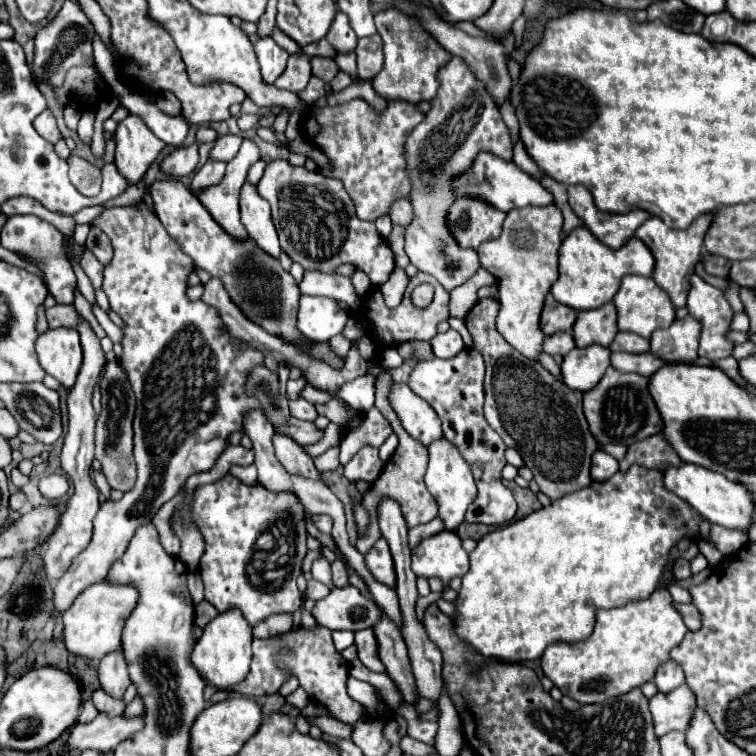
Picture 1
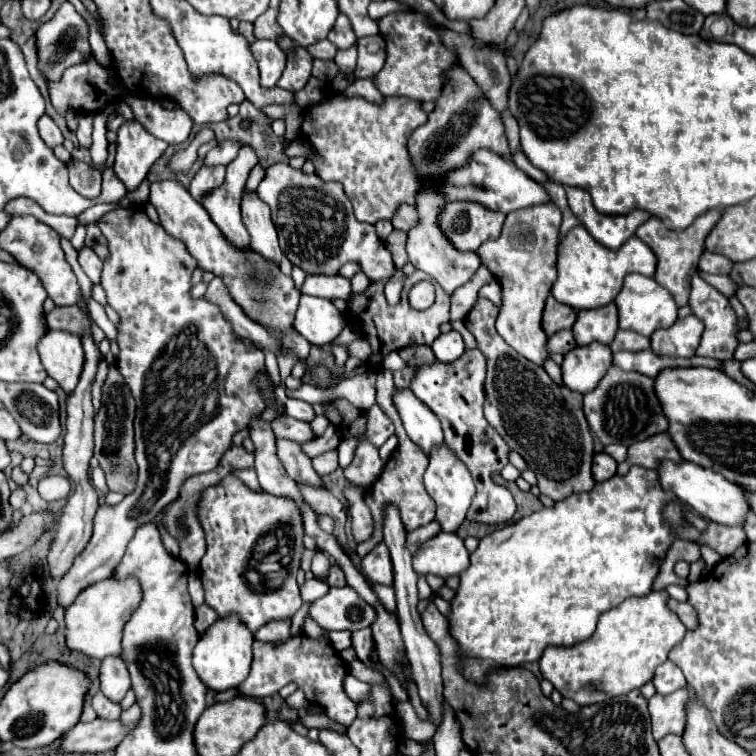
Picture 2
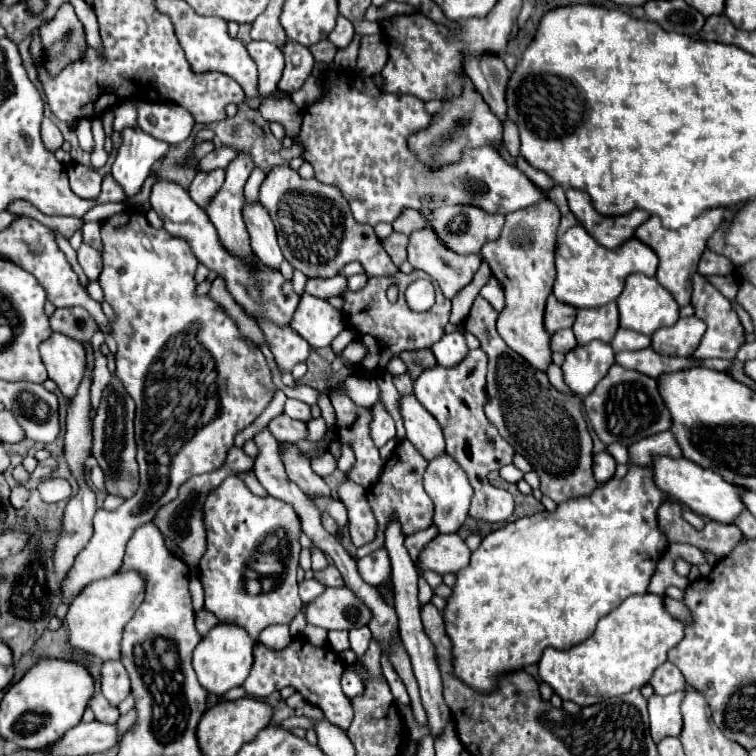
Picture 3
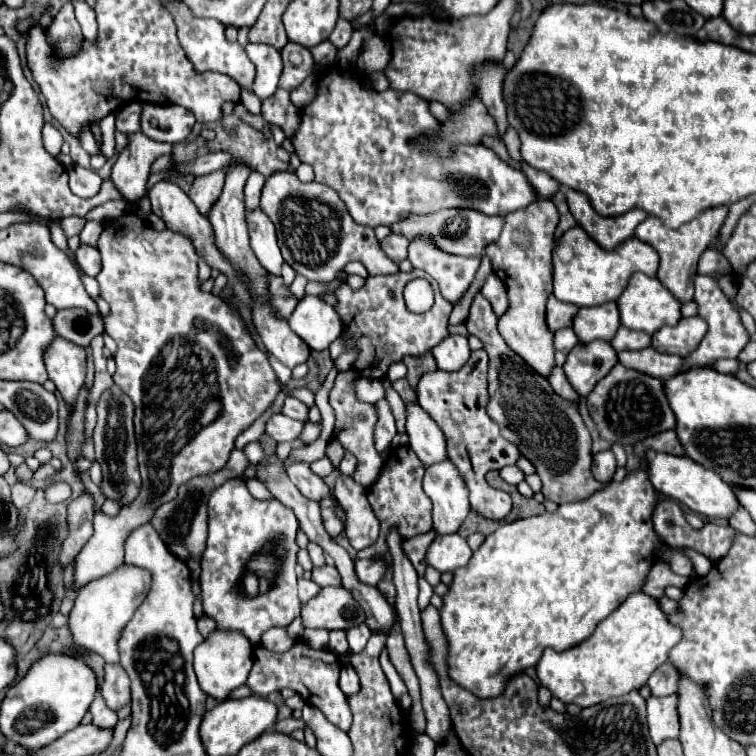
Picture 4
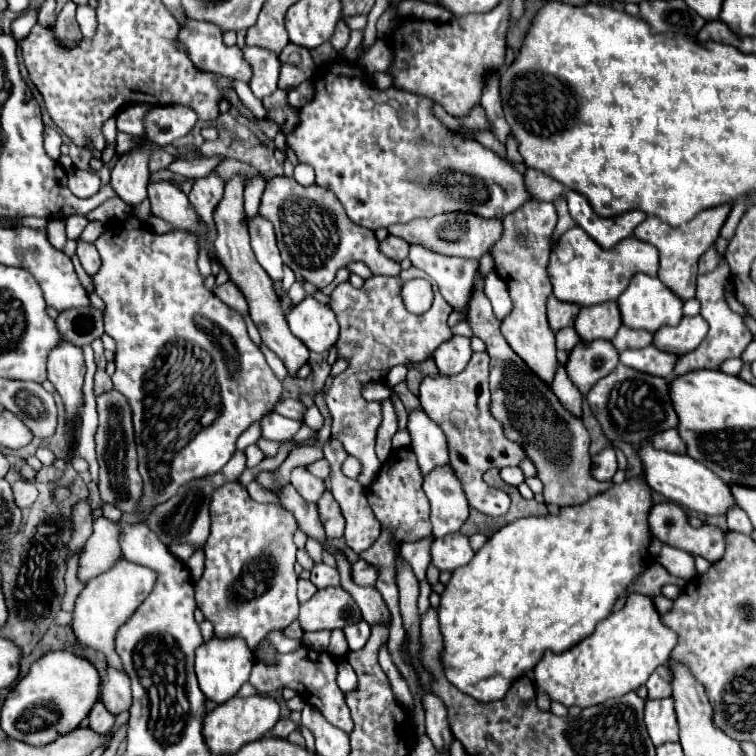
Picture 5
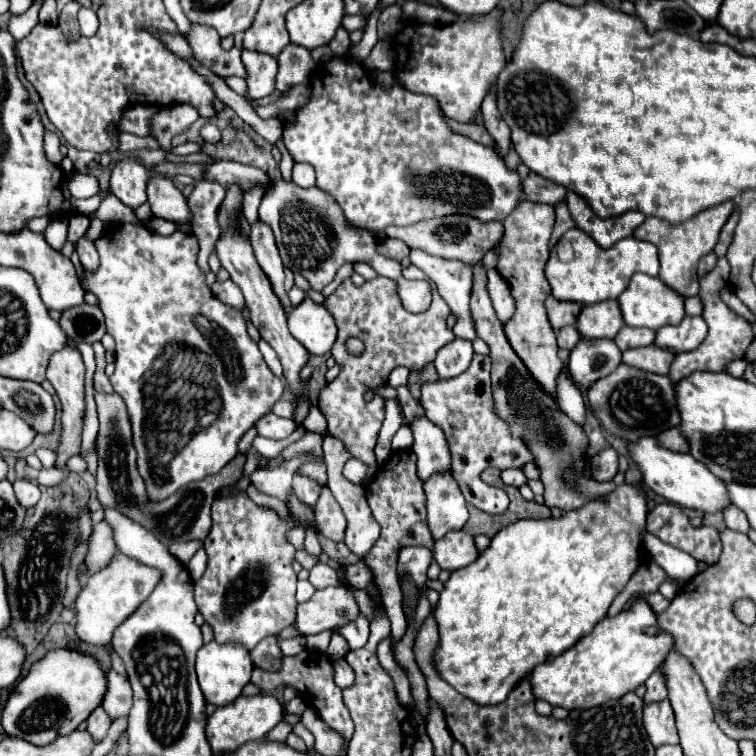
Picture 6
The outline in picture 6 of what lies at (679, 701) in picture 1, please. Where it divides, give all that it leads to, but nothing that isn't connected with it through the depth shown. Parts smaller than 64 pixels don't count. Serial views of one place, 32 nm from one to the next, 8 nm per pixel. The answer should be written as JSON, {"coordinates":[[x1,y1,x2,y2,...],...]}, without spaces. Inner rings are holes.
{"coordinates":[[668,700,648,704,644,708,644,728,654,748,664,746,664,744,678,744,674,712]]}

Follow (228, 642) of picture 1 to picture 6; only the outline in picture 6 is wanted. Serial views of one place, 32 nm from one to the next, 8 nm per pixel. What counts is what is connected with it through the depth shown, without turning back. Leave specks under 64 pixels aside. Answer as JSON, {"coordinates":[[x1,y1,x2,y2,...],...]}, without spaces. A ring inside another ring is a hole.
{"coordinates":[[212,640,210,644,206,644,198,650,196,674,198,674,198,682,204,692,206,702,214,704,214,706,228,706,242,694,242,688,250,682,252,660,250,660,248,650,244,650,236,644,216,644]]}

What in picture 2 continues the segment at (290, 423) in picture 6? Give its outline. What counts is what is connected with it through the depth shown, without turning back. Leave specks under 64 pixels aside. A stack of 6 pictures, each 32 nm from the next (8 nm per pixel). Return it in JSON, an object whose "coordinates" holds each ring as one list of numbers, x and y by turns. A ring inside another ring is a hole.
{"coordinates":[[280,416,274,418,272,422,272,432,276,438,286,438,286,440,294,440,294,442,308,442,312,440,312,430,308,422,290,418,290,416]]}

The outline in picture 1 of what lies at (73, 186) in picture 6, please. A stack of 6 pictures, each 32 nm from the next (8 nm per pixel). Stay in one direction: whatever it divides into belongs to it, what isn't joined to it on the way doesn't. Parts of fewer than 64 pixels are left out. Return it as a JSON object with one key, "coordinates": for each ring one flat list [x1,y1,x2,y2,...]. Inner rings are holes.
{"coordinates":[[72,154,68,158,68,166,70,166,70,182,72,182,72,186,80,188,80,194,84,194,84,196,100,194,102,174,96,164,86,162,84,158,78,158]]}

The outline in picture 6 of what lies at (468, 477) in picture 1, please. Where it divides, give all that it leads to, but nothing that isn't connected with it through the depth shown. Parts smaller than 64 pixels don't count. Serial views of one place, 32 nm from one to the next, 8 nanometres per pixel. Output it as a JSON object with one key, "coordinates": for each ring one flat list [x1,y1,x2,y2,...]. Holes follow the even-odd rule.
{"coordinates":[[452,474,432,476,424,484,424,492,428,496,426,512,432,538,440,540,450,530,462,530,468,520,468,508]]}

